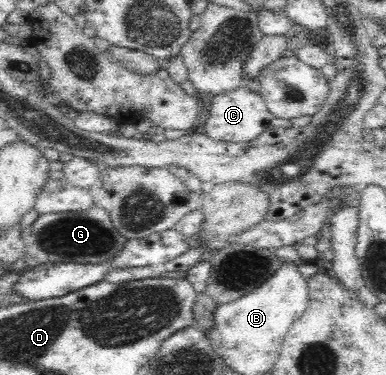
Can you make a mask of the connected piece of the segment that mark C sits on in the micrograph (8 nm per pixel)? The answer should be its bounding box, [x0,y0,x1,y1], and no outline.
[199,88,274,143]

